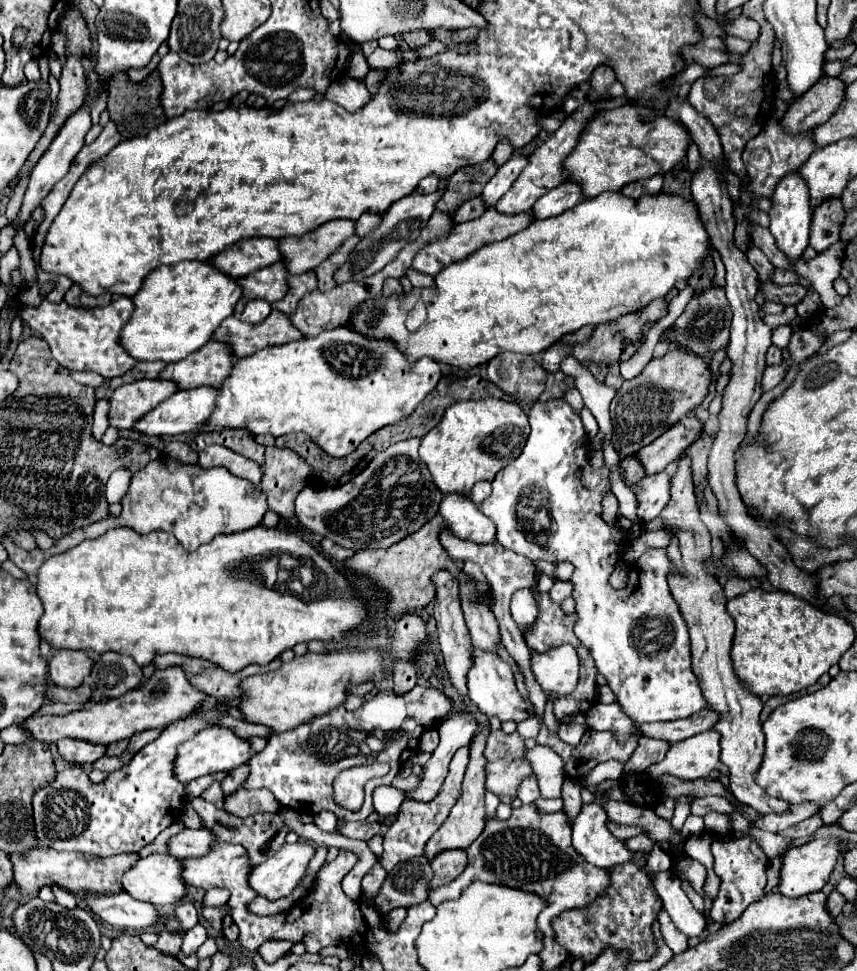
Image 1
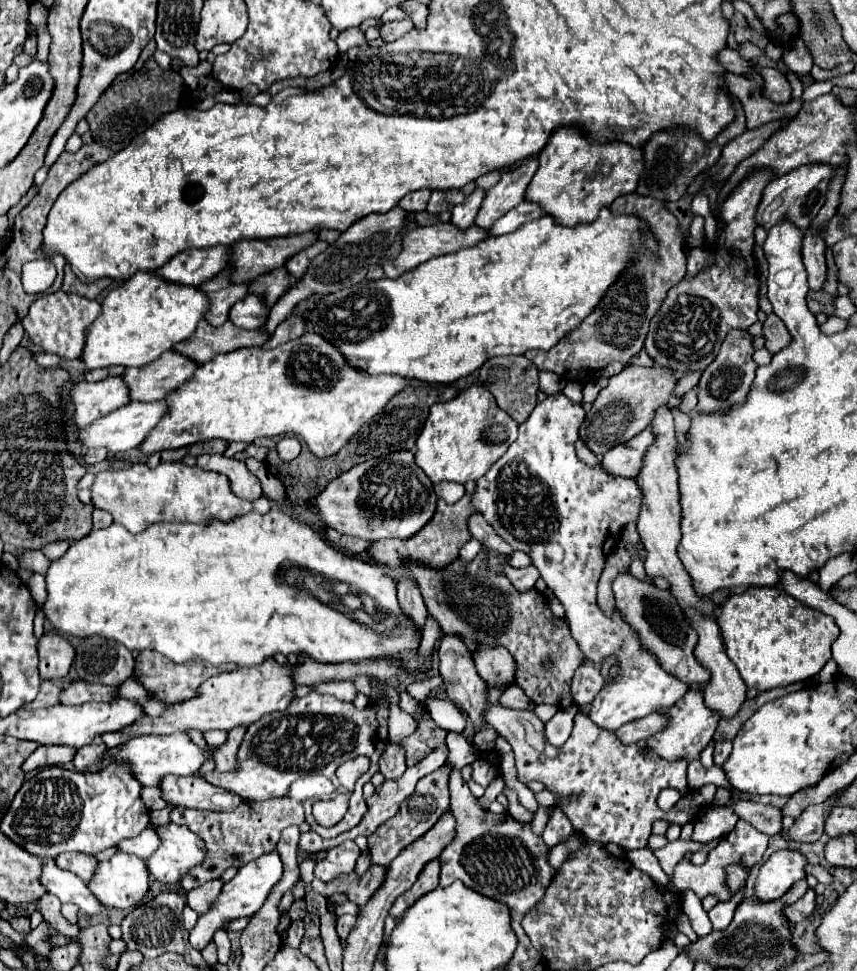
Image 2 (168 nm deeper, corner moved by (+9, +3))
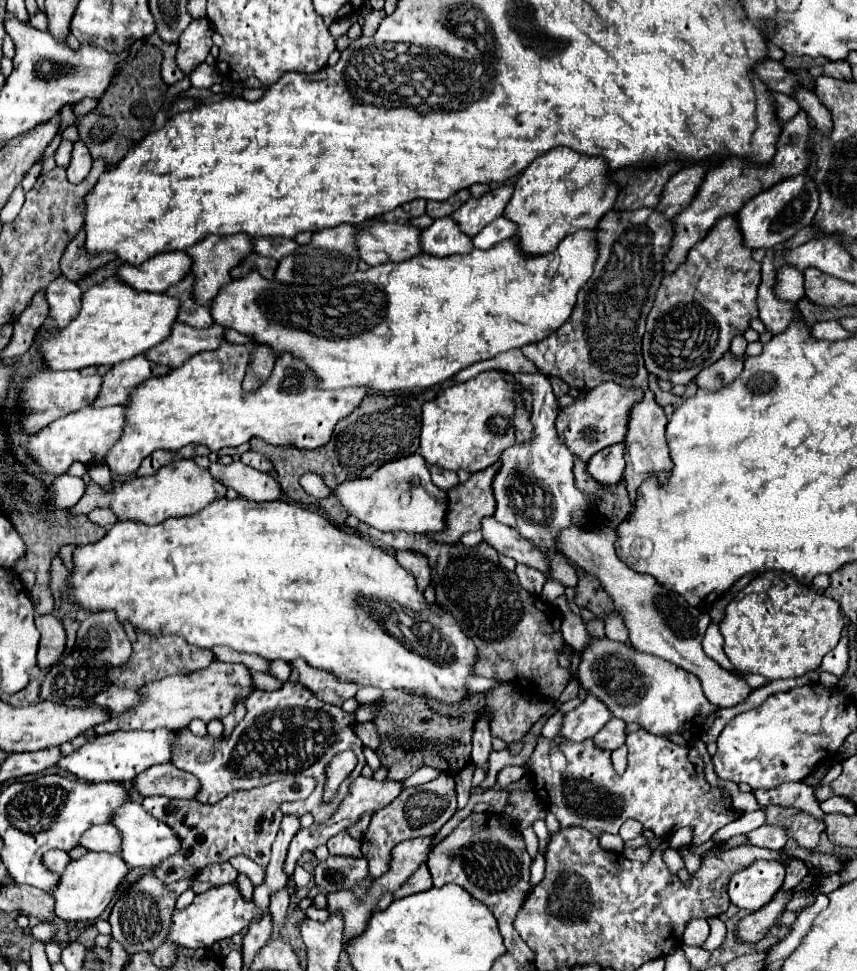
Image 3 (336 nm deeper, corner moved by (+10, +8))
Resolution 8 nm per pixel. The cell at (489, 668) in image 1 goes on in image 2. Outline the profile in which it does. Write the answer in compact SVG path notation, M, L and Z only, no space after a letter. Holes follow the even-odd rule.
M508 685L486 687L484 721L504 735L512 745L518 779L522 783L542 781L546 789L560 795L560 809L570 817L574 829L584 833L584 837L598 843L616 843L628 851L648 845L654 819L666 819L678 825L684 825L690 819L686 813L678 813L674 809L662 813L656 805L656 797L664 787L676 787L682 791L682 795L688 795L686 761L662 761L654 751L642 755L636 745L624 745L616 737L616 731L598 727L586 715L576 715L574 733L562 747L554 747L544 739L544 749L538 751L530 737L544 737L544 723L536 717L534 711L502 707L500 697L506 689ZM526 725L530 725L530 731L526 731ZM570 795L578 795L578 799L568 801Z

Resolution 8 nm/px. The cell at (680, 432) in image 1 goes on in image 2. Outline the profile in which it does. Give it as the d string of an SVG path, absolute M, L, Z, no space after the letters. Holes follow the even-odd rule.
M646 427L632 441L626 441L610 449L610 453L602 457L602 465L606 465L608 473L620 475L620 477L636 477L644 465L644 455L654 441L656 437L652 427Z

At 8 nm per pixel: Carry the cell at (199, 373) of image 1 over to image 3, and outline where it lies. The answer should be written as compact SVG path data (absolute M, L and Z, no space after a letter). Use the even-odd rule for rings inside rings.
M143 354L135 356L133 360L123 360L115 364L103 378L101 378L101 390L93 402L93 408L103 408L103 406L115 406L115 404L125 404L129 392L159 374L167 374L169 368L161 364L153 364L145 360Z

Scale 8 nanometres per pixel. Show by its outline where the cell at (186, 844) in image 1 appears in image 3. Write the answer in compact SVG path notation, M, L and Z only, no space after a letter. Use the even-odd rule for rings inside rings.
M99 824L83 832L79 846L89 852L117 852L117 830L111 824Z

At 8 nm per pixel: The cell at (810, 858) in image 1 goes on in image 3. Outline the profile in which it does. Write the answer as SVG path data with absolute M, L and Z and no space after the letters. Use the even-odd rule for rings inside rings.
M755 860L745 870L735 872L729 878L727 894L731 904L745 910L759 910L775 892L779 892L785 878L785 866L777 860Z

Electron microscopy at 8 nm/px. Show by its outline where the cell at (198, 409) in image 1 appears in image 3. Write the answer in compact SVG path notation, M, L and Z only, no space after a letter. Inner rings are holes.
M109 406L109 408L81 408L65 418L51 422L41 428L27 440L27 454L43 468L43 474L61 476L69 470L73 462L81 462L85 466L91 464L91 458L103 462L105 452L119 440L121 428L125 426L125 406Z

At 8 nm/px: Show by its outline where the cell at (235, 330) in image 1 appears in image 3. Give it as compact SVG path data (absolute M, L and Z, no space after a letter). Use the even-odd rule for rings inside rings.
M173 324L171 334L163 342L147 350L145 358L155 364L177 368L183 364L185 358L197 352L219 348L225 342L223 330L225 328L217 328L217 324L213 324L211 328L201 328L201 330L189 328L187 324Z

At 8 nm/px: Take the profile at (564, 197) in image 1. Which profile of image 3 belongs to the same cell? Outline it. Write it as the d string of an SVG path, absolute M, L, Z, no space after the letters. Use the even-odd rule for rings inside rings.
M499 216L497 220L493 220L491 224L487 224L475 238L473 238L473 246L479 248L479 250L487 250L487 248L493 248L495 244L507 240L507 238L513 238L515 236L515 224L505 220L503 216Z

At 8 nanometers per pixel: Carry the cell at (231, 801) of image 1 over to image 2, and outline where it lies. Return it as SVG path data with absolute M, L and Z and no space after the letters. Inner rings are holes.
M198 775L166 777L166 781L162 781L162 791L164 791L162 797L170 805L204 811L232 811L240 803L244 803L242 797L226 789L218 789L208 781L202 781L202 777Z

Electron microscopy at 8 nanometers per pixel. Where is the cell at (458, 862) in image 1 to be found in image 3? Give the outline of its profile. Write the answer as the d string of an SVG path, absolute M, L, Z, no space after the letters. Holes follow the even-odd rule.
M421 864L413 876L395 892L395 900L397 898L405 898L405 896L411 896L411 894L417 894L417 892L423 892L423 890L429 890L433 886L431 882L431 876L429 876L429 870L427 870L427 864Z

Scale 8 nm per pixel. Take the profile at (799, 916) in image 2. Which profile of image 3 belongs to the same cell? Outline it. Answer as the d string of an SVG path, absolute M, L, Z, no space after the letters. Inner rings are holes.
M783 890L777 892L777 896L769 904L765 904L757 912L751 912L749 916L739 920L739 924L735 928L735 936L747 944L759 942L769 932L769 928L775 924L775 920L781 916L781 912L785 910L785 904L791 900L791 896L793 896L791 892L783 892Z

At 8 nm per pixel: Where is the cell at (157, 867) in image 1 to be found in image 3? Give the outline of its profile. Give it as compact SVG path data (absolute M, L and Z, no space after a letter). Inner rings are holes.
M87 852L79 860L71 860L67 868L61 872L57 888L51 892L55 906L53 912L59 920L65 922L85 922L85 920L95 920L99 914L109 906L111 896L115 894L119 882L127 876L129 866L121 860L117 854L109 852Z

